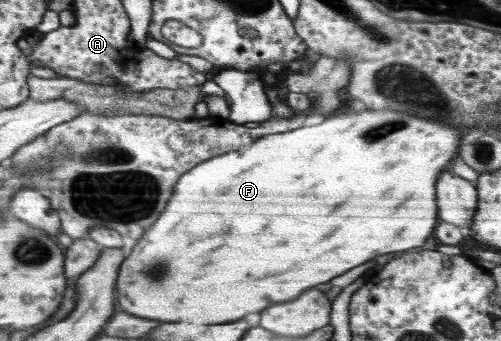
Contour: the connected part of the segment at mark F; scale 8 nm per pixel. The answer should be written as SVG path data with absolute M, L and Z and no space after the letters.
M367 108L359 113L329 116L322 122L309 122L299 129L293 129L286 133L273 133L271 136L261 137L255 143L243 146L239 151L239 157L237 157L237 153L225 153L223 157L213 157L207 163L193 167L191 173L184 173L177 180L173 195L167 201L167 207L161 213L161 217L147 229L147 237L143 235L139 239L139 243L133 247L133 251L129 253L129 257L124 259L116 279L117 303L120 303L123 311L137 315L137 317L145 317L145 319L171 321L171 323L185 319L195 325L229 323L229 321L241 319L249 313L263 311L265 307L271 305L271 295L273 295L273 303L291 301L291 299L299 297L305 289L311 289L317 283L327 283L329 279L349 271L351 267L363 265L377 255L419 247L419 245L423 245L423 241L427 241L431 237L433 229L436 229L435 225L439 224L435 182L441 173L448 170L447 164L451 162L451 159L459 157L461 133L463 133L461 128L451 126L440 119L437 122L437 119L415 117L390 109L377 111Z

